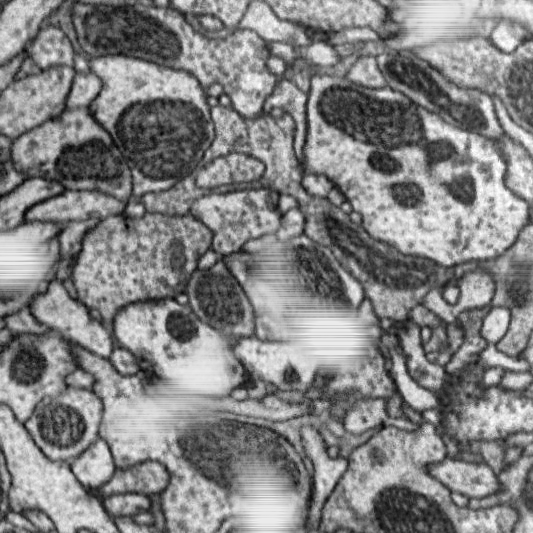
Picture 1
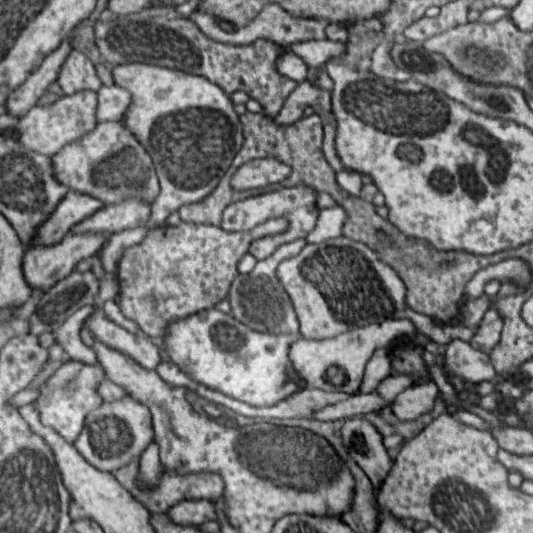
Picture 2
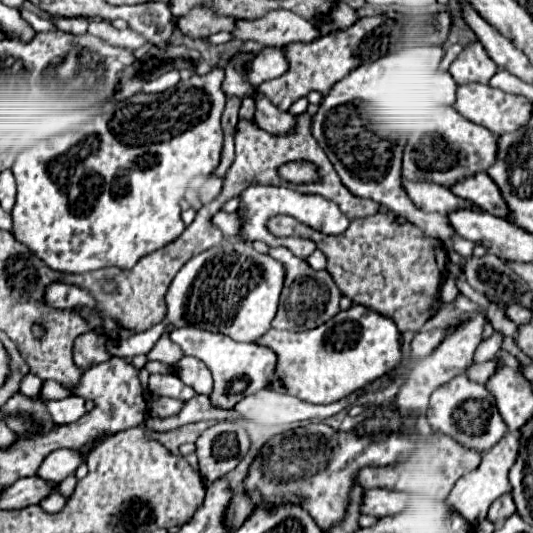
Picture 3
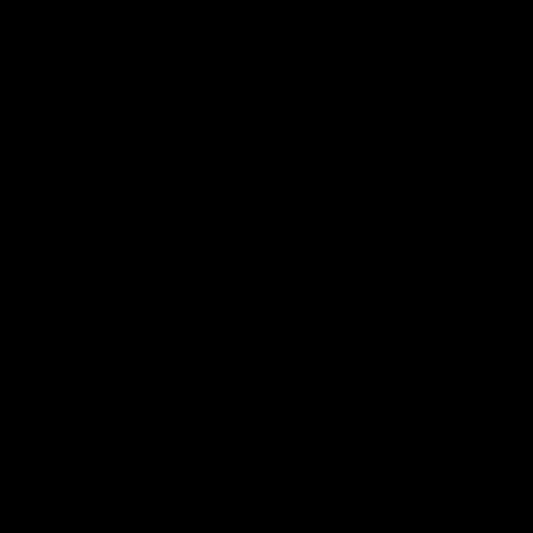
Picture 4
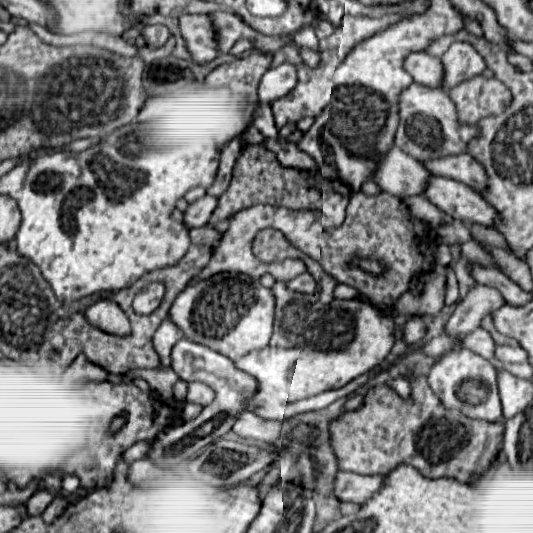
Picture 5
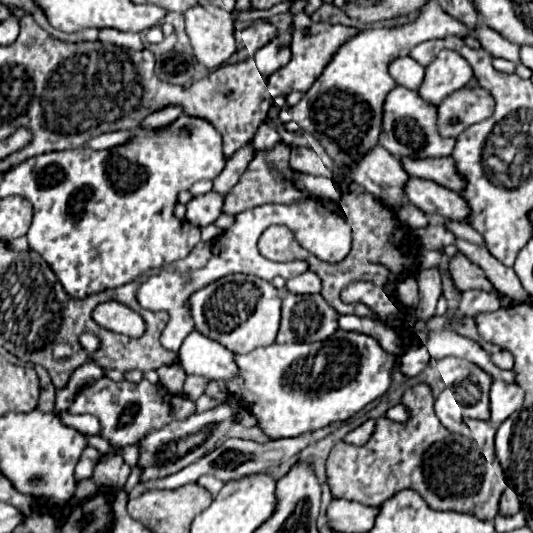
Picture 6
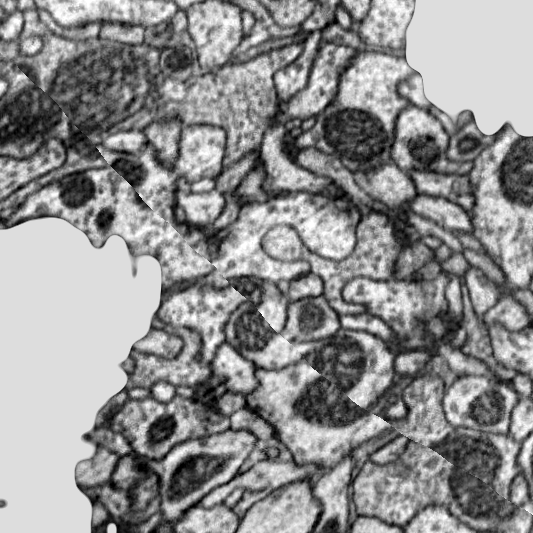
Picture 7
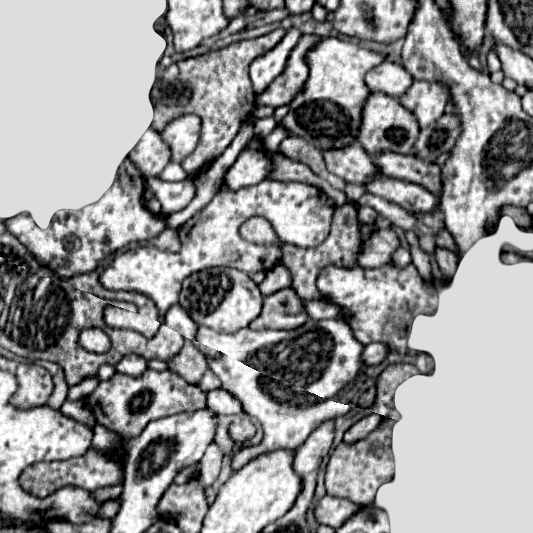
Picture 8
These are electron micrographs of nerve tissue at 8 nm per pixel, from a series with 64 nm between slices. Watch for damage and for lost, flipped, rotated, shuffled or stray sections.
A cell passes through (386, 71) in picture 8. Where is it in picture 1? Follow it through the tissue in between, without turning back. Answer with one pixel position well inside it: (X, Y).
(85, 86)

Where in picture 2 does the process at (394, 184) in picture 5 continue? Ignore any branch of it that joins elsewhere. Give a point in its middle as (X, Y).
(113, 219)

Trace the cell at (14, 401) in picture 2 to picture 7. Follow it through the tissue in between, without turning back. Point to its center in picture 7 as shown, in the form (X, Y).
(522, 384)

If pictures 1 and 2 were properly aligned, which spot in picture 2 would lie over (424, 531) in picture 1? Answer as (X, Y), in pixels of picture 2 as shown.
(480, 518)

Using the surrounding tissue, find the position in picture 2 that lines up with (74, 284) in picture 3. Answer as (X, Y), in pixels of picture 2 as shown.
(495, 269)

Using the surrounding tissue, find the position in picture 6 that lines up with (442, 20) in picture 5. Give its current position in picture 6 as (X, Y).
(433, 24)

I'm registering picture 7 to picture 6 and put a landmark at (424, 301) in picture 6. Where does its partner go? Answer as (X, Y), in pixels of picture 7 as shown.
(445, 321)

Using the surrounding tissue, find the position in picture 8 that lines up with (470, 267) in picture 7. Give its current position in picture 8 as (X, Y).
(445, 255)

